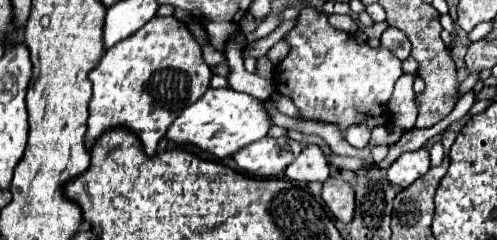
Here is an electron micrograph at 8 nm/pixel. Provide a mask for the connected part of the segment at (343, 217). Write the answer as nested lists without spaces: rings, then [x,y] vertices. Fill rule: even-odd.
[[[328,178],[322,188],[322,200],[328,204],[330,212],[344,224],[348,224],[354,218],[354,190],[348,182]]]

